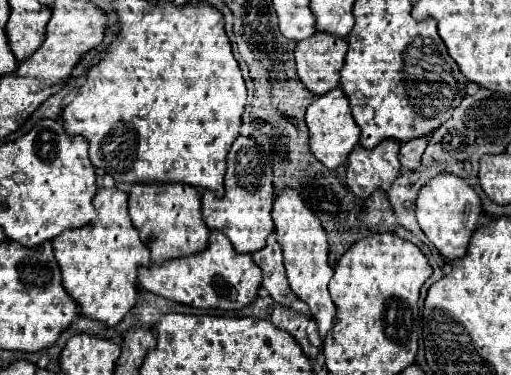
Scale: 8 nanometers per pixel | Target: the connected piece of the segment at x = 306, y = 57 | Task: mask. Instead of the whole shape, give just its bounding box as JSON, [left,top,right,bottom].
[295,32,347,96]

